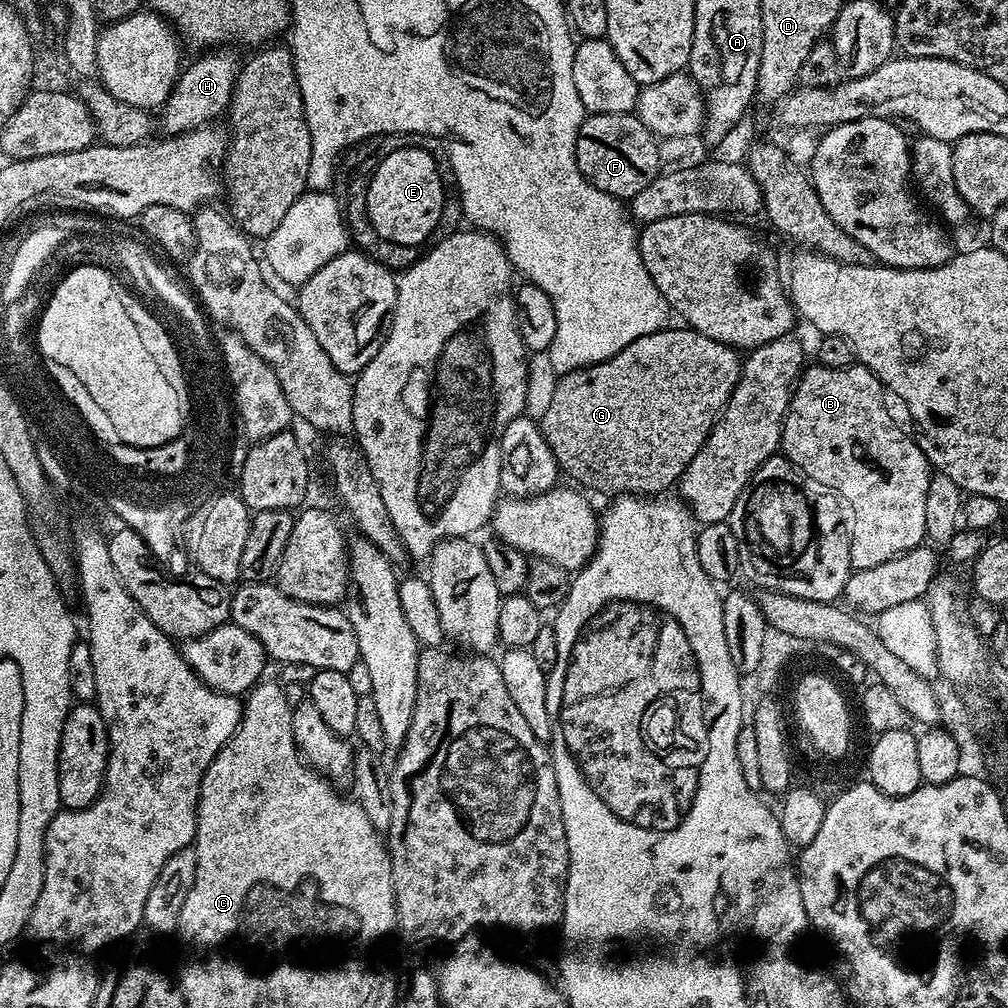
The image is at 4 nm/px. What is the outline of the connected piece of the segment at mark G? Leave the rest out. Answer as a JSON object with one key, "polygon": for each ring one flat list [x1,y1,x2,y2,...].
{"polygon":[[665,326,654,334,646,334,634,342,630,342,630,346,623,348,617,356,611,356,609,360,603,360,597,364,589,364,586,368,575,368,572,372,563,373,557,379,560,381,557,382,556,389,553,390,552,397,549,398,548,405,544,408,544,417,539,418,538,425,540,432,544,435,550,450,554,454,556,463,560,466,561,473,565,477,567,475,573,476,577,480,577,482,575,481,577,485,585,484,585,486,580,486,585,489,597,488,600,492,612,492,611,495,613,497,639,496,641,498,656,498,677,487,679,478,686,470,690,458,694,458,694,454,698,454,698,450,706,442,706,438,716,422,716,417,724,411,734,386,740,380,742,356,737,349,731,348,728,344,718,342,714,338,706,338,706,334,696,332,690,327,672,327]]}

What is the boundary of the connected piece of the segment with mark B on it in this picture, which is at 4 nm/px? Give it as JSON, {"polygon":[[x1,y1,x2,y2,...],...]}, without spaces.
{"polygon":[[819,362,805,367,800,373,799,380,796,381,796,387,792,389,792,400,788,404,788,415,784,417,784,429,780,435,780,448,783,455,787,456,789,462,795,468,799,468,813,485,819,486,825,490,831,490,847,507,850,509,850,562,853,569,859,570,874,566,881,566,887,560,893,559,895,556,902,555,904,552,910,551,914,547,918,547,925,543,924,535,926,534,926,486,930,486,930,478,934,474,933,469,928,463,928,453,923,447,921,449,902,429,896,425,896,420,892,417,892,412,888,409,888,404,884,401,886,397,886,389,880,383,873,372,869,368,865,368,863,364,857,362,846,366,845,368,831,368]]}

